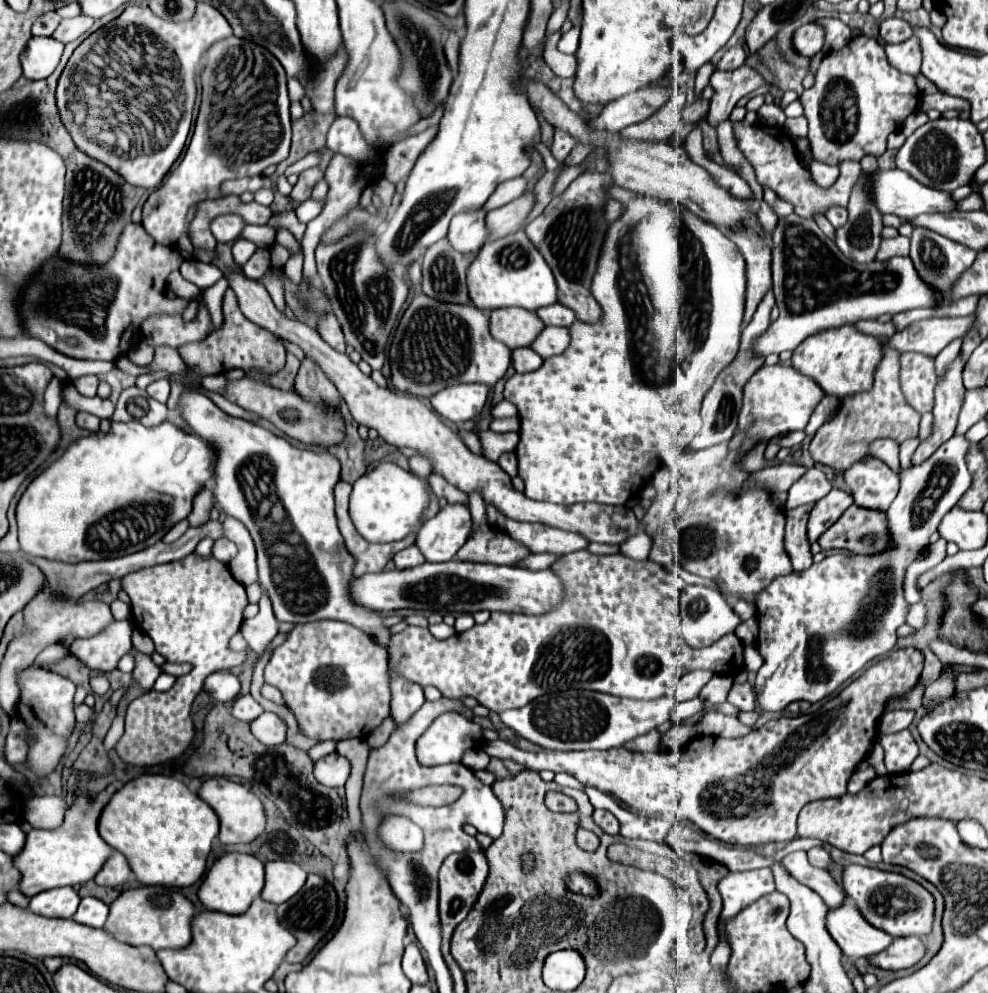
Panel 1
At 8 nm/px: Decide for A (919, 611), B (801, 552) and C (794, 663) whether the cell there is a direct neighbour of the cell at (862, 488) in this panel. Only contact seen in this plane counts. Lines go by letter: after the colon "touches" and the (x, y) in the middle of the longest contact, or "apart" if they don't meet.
A: apart
B: apart
C: touches (896, 495)

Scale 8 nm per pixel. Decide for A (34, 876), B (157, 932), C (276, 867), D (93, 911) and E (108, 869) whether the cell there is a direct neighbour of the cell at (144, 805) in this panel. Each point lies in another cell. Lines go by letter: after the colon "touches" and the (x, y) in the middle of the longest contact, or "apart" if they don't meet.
A: touches (100, 834)
B: touches (159, 885)
C: apart
D: apart
E: touches (125, 857)

